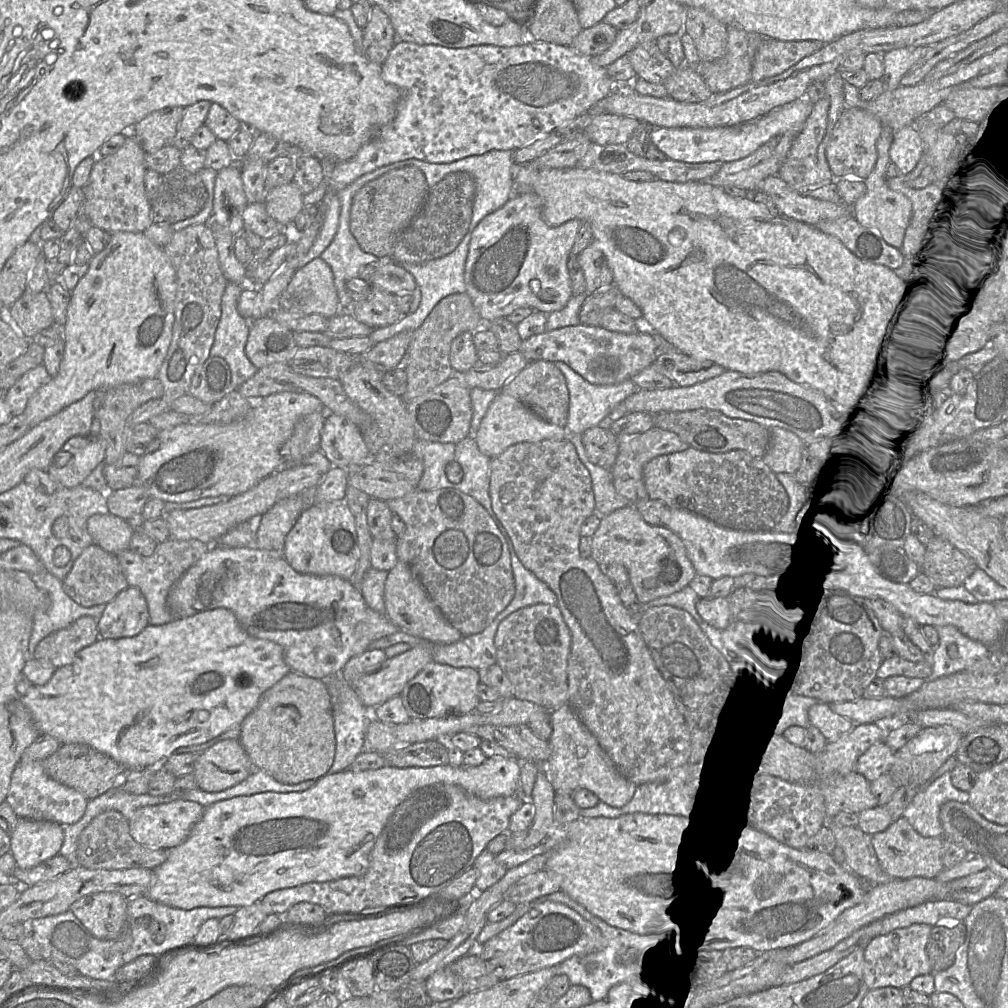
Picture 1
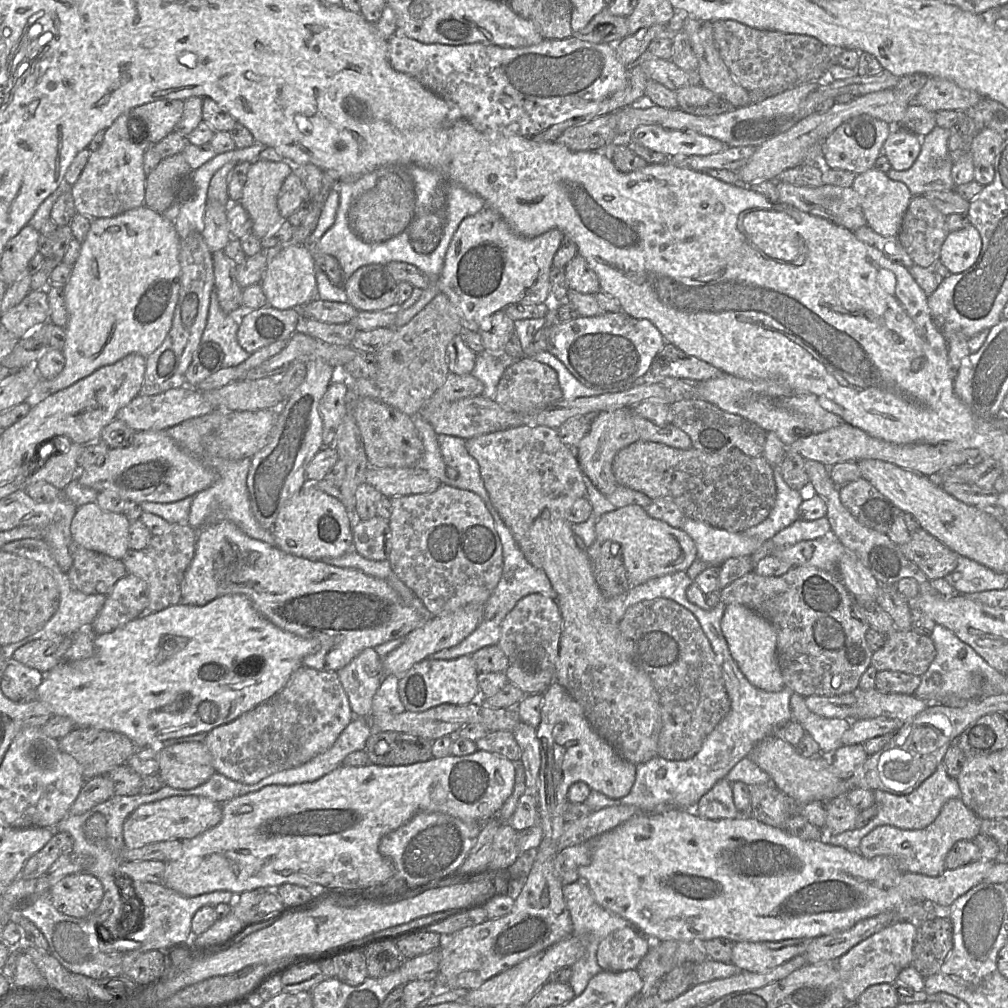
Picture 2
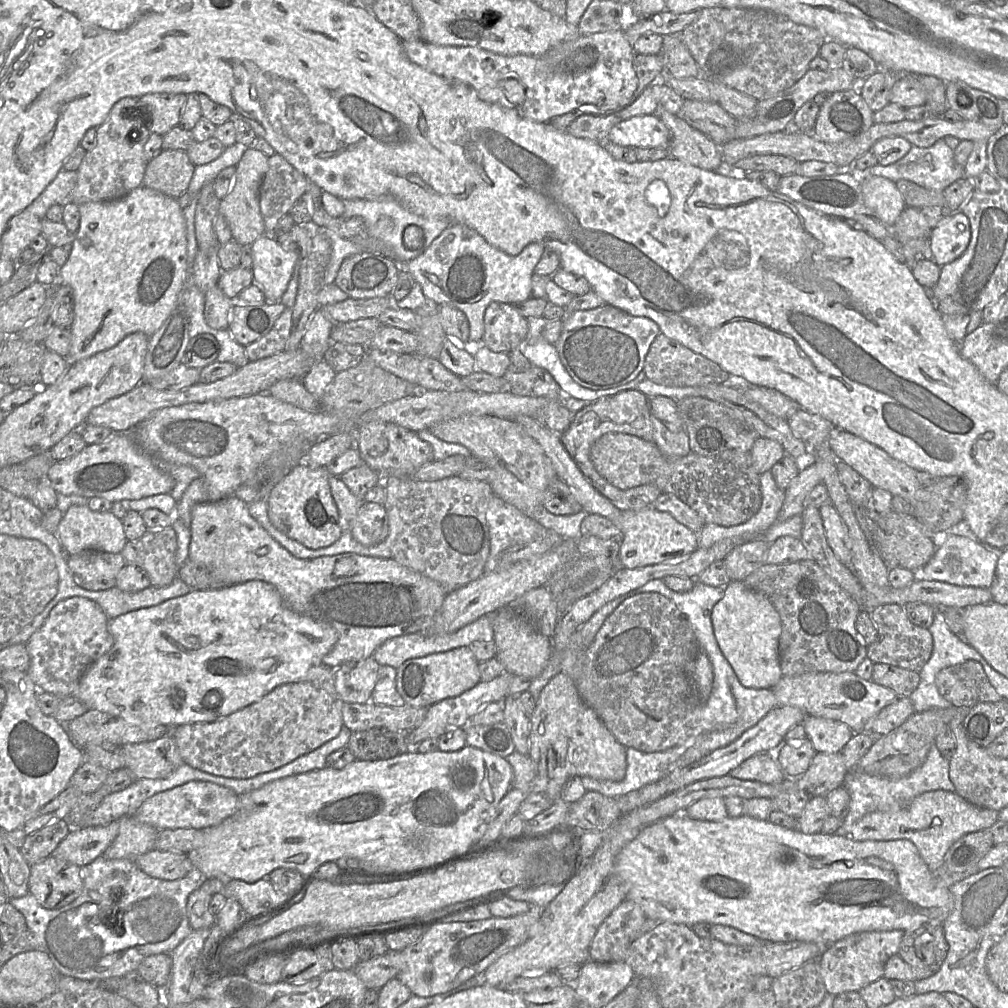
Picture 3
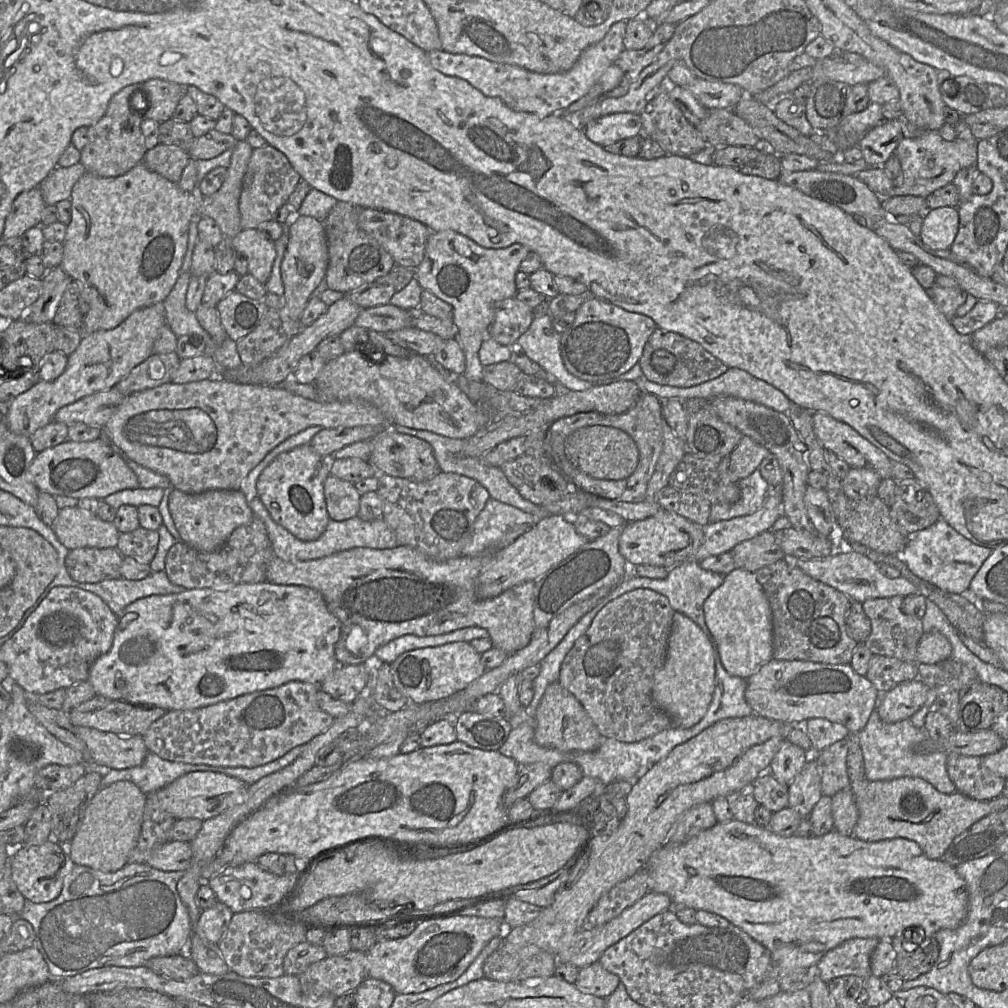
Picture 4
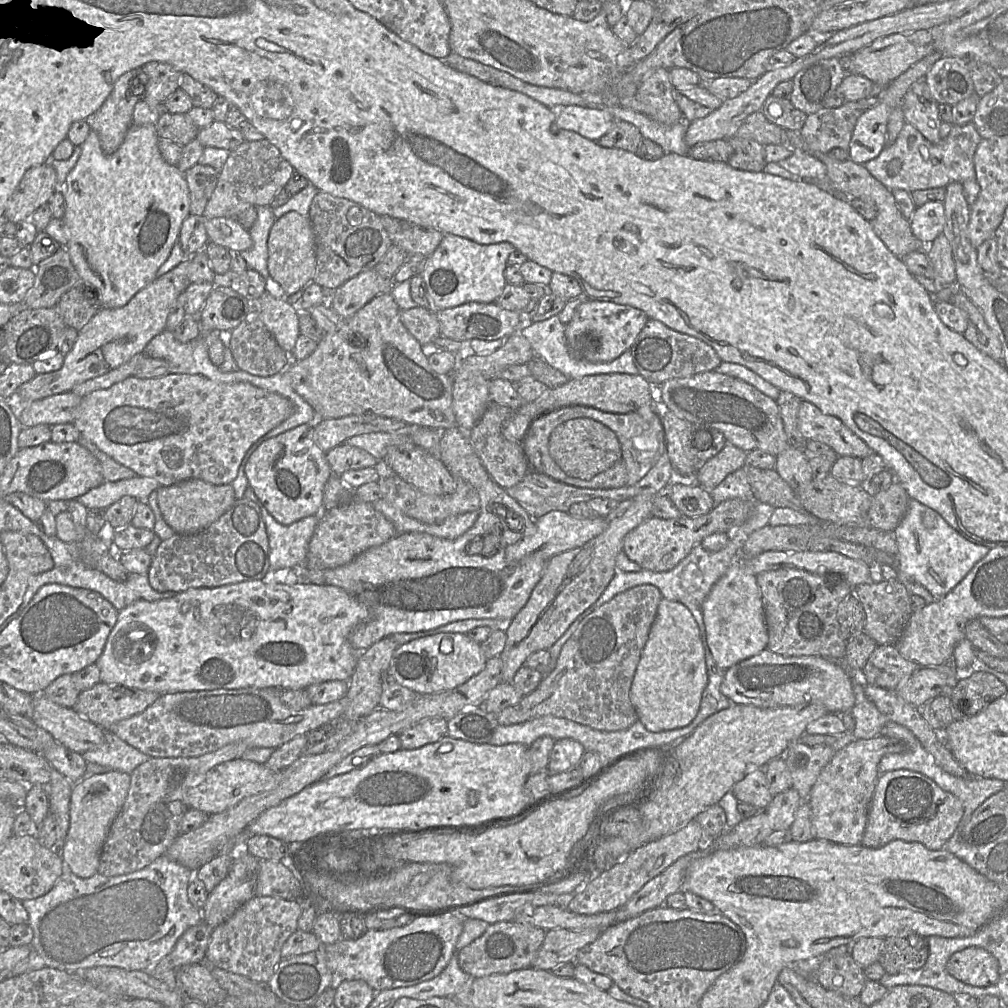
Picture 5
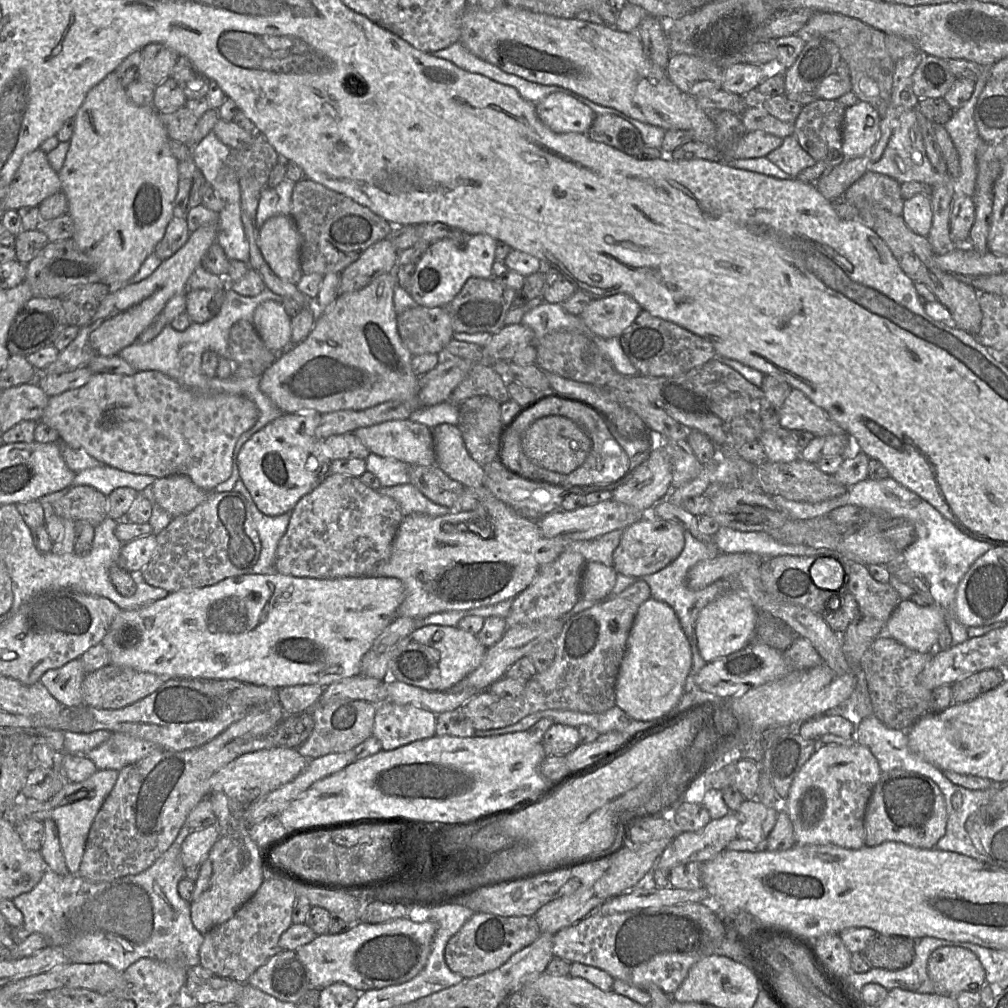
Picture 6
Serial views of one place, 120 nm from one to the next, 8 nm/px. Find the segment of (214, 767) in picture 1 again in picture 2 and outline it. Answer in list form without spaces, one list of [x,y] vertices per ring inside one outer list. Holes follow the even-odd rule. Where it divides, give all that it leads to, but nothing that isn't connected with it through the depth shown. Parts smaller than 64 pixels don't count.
[[[182,742],[158,750],[158,776],[165,786],[193,789],[214,775],[212,757],[204,743]]]

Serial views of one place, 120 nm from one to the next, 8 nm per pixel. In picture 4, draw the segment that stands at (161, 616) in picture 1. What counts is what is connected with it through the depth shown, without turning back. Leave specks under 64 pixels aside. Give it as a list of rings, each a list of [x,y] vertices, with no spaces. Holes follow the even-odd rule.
[[[139,527],[132,532],[120,533],[116,549],[123,557],[133,557],[150,564],[157,552],[158,542],[157,530]]]

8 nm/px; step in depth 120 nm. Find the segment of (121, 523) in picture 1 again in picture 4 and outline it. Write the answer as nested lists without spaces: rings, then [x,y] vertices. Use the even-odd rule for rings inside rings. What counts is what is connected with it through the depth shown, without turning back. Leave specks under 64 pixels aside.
[[[78,507],[64,508],[52,524],[59,542],[69,550],[116,548],[120,532],[113,522],[106,522]]]

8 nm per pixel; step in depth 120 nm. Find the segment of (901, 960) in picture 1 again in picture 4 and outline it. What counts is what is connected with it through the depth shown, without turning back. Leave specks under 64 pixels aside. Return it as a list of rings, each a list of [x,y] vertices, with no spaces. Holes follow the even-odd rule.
[[[854,938],[843,942],[816,963],[820,977],[826,984],[849,975],[866,979],[871,975],[871,956],[879,942],[877,938]]]

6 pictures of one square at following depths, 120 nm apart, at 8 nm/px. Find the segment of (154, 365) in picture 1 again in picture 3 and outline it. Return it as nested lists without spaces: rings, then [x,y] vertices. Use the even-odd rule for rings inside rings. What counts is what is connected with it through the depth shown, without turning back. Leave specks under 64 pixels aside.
[[[139,186],[121,199],[110,202],[87,202],[78,205],[78,208],[80,213],[79,228],[73,235],[71,253],[66,263],[60,267],[58,283],[56,283],[70,287],[73,295],[74,320],[69,328],[71,331],[71,347],[66,357],[68,365],[114,347],[129,334],[142,332],[150,337],[162,326],[173,310],[178,295],[189,276],[186,222],[183,209],[179,206],[177,199],[145,186]]]

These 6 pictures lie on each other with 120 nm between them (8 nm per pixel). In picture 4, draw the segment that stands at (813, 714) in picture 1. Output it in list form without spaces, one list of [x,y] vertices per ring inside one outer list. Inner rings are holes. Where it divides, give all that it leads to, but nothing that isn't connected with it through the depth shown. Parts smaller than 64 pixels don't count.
[[[811,718],[803,725],[816,754],[833,743],[847,738],[850,733],[844,725],[824,718]]]

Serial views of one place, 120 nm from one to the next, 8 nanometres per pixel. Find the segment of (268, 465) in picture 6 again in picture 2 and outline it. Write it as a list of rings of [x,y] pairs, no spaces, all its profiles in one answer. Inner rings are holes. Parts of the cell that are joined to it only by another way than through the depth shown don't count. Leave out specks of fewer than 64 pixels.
[[[305,480],[302,489],[279,512],[273,535],[280,550],[311,561],[339,557],[352,549],[351,520],[344,504]]]

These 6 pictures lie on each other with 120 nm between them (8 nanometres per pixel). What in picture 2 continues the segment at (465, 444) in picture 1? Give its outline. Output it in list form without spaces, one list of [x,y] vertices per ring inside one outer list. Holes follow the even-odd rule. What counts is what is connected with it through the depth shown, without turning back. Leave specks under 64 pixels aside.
[[[438,435],[437,439],[445,465],[458,471],[457,478],[450,479],[449,484],[477,494],[492,516],[487,503],[488,492],[484,486],[479,465],[467,451],[465,439],[449,435]]]

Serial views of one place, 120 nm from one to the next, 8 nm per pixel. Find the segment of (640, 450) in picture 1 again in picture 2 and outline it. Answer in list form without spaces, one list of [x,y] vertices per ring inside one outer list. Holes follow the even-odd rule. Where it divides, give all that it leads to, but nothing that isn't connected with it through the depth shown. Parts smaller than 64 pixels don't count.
[[[625,408],[594,414],[588,433],[574,450],[583,474],[616,508],[639,505],[646,509],[652,501],[646,494],[618,484],[613,474],[612,465],[615,455],[621,449],[639,440],[661,443],[682,450],[692,448],[690,437],[680,428],[672,424],[659,426],[648,419],[635,415],[632,408]]]

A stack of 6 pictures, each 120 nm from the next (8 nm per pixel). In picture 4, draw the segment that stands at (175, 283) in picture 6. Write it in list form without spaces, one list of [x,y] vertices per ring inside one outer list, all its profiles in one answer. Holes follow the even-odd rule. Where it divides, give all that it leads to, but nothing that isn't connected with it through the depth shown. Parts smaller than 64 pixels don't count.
[[[163,303],[140,308],[131,313],[122,323],[111,330],[97,330],[82,335],[77,349],[70,354],[66,369],[54,381],[39,380],[32,388],[18,395],[10,404],[8,412],[8,427],[15,434],[31,436],[39,428],[54,421],[56,412],[77,400],[99,391],[113,388],[130,371],[153,354],[153,345],[161,327],[166,323]]]

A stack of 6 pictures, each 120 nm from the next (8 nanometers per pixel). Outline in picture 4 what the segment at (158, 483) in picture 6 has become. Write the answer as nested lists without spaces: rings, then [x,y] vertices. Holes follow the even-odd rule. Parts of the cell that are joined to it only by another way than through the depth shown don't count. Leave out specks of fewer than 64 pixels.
[[[174,489],[169,496],[168,508],[181,541],[203,552],[211,552],[221,547],[237,527],[254,517],[240,490],[208,490],[188,494]]]

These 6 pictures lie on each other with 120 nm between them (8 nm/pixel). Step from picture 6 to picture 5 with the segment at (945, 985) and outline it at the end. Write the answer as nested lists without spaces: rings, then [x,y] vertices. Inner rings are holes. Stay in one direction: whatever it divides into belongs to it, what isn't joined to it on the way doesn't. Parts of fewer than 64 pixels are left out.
[[[968,947],[954,953],[946,969],[957,980],[975,987],[992,986],[1000,978],[998,960],[980,947]]]

